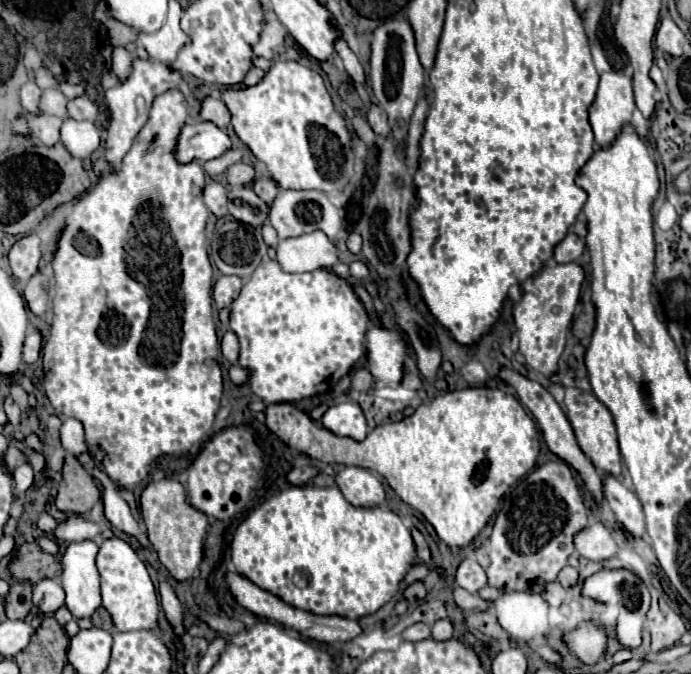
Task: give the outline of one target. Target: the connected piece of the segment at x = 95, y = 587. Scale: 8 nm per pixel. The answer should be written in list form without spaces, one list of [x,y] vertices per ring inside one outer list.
[[[98,541],[68,543],[62,553],[62,589],[66,591],[66,607],[74,617],[90,617],[100,605],[100,573],[96,567]]]

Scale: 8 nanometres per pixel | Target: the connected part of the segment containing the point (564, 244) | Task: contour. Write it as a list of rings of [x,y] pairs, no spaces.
[[[570,231],[558,245],[556,245],[556,251],[554,251],[554,259],[558,263],[570,263],[570,261],[578,261],[582,257],[586,249],[586,243],[584,239],[580,239],[574,231]]]

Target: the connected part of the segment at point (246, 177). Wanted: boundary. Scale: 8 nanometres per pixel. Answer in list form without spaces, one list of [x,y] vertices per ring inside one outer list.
[[[234,163],[226,169],[226,179],[230,185],[248,185],[254,181],[254,169],[246,163]]]

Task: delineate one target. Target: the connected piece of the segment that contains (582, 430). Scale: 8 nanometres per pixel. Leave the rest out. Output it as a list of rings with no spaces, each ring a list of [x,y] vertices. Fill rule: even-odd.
[[[574,387],[574,389],[566,389],[564,409],[566,409],[566,417],[572,423],[572,429],[576,433],[580,449],[588,455],[588,459],[594,463],[594,467],[600,469],[600,471],[606,471],[606,473],[612,473],[612,475],[620,477],[620,461],[622,461],[622,457],[620,457],[618,441],[616,441],[614,419],[612,419],[612,413],[608,411],[608,407],[600,399],[596,399],[592,393]]]

